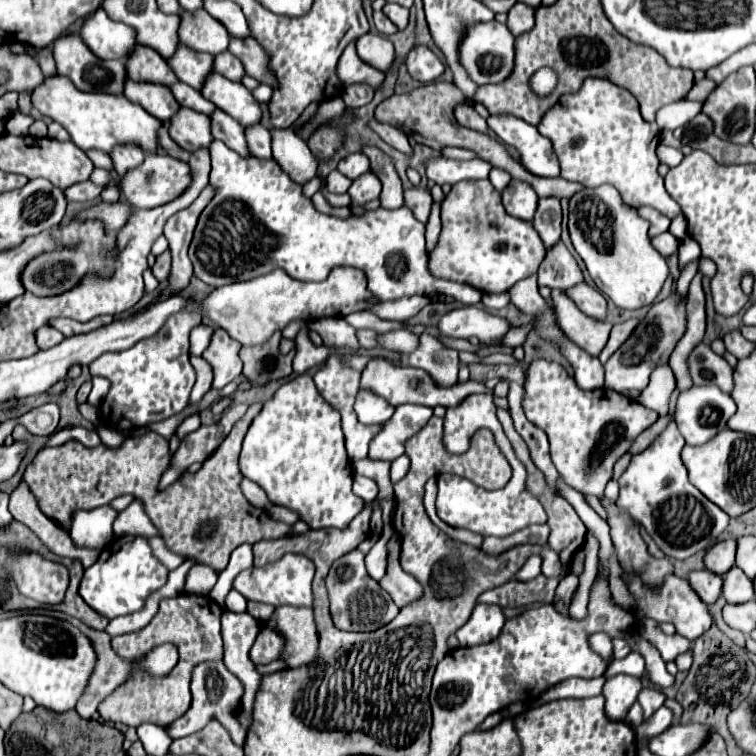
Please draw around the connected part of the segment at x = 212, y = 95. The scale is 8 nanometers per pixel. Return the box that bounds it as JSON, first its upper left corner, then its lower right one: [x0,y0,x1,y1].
[201,74,263,126]

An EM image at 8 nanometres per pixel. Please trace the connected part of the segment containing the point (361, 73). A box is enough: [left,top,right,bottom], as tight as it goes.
[337,42,385,90]

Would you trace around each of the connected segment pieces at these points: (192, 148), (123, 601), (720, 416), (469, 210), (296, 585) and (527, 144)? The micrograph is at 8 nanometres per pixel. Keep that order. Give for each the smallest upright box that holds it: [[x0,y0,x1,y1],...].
[[169,108,213,154],[79,536,169,620],[675,386,737,446],[429,180,545,292],[267,554,315,606],[489,116,559,178]]

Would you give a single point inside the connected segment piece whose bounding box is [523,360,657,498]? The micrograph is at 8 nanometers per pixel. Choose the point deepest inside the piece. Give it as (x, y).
(589, 431)

